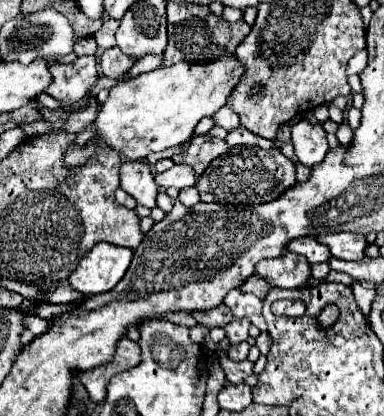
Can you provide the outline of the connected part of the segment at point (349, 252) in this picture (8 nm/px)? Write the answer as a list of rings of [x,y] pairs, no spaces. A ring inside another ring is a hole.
[[[332,233],[326,237],[318,237],[318,241],[330,249],[332,257],[344,261],[360,261],[368,245],[362,233]]]

